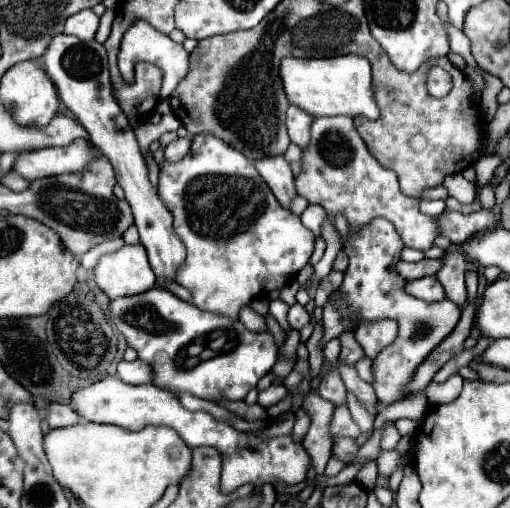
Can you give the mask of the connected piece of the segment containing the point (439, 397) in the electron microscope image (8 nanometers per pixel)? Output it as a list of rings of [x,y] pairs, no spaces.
[[[451,376],[447,382],[443,384],[435,384],[431,382],[427,386],[427,398],[429,398],[429,404],[431,406],[439,406],[439,404],[445,404],[445,402],[453,402],[459,392],[461,392],[461,386],[463,386],[463,378],[461,376]]]

